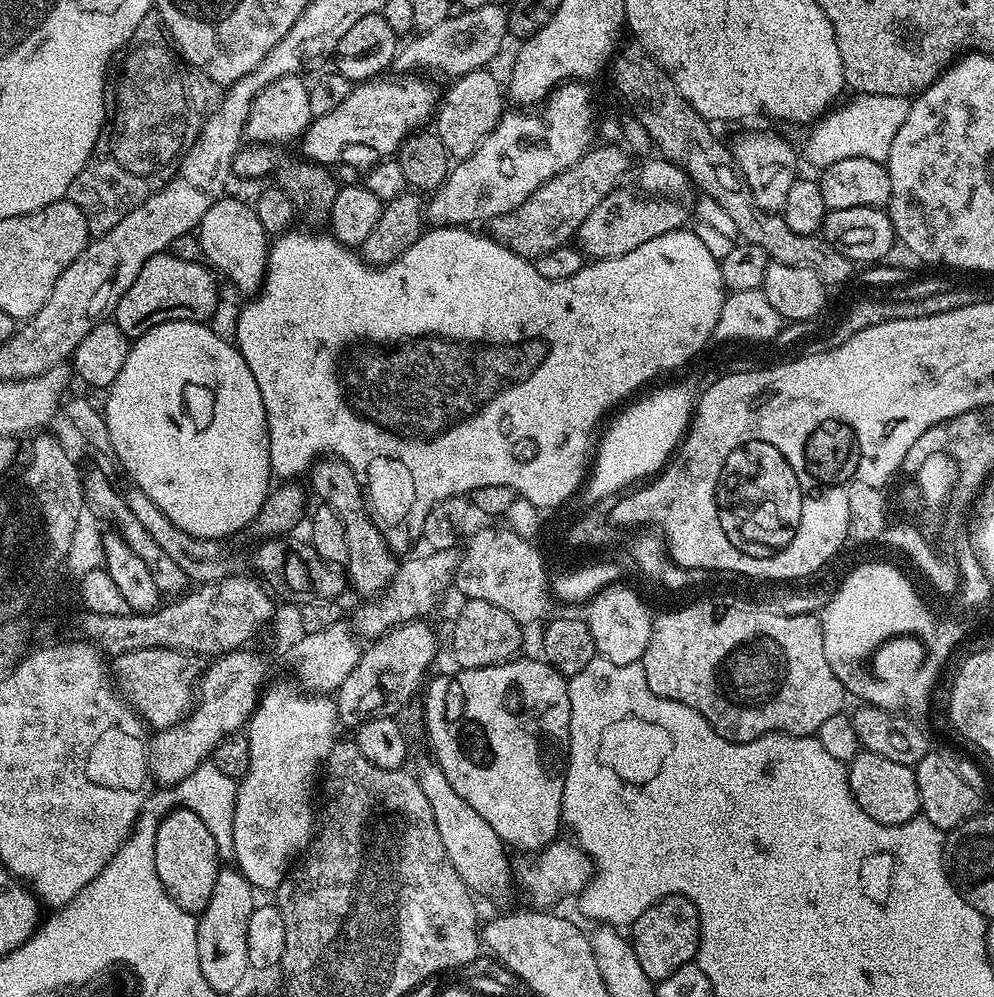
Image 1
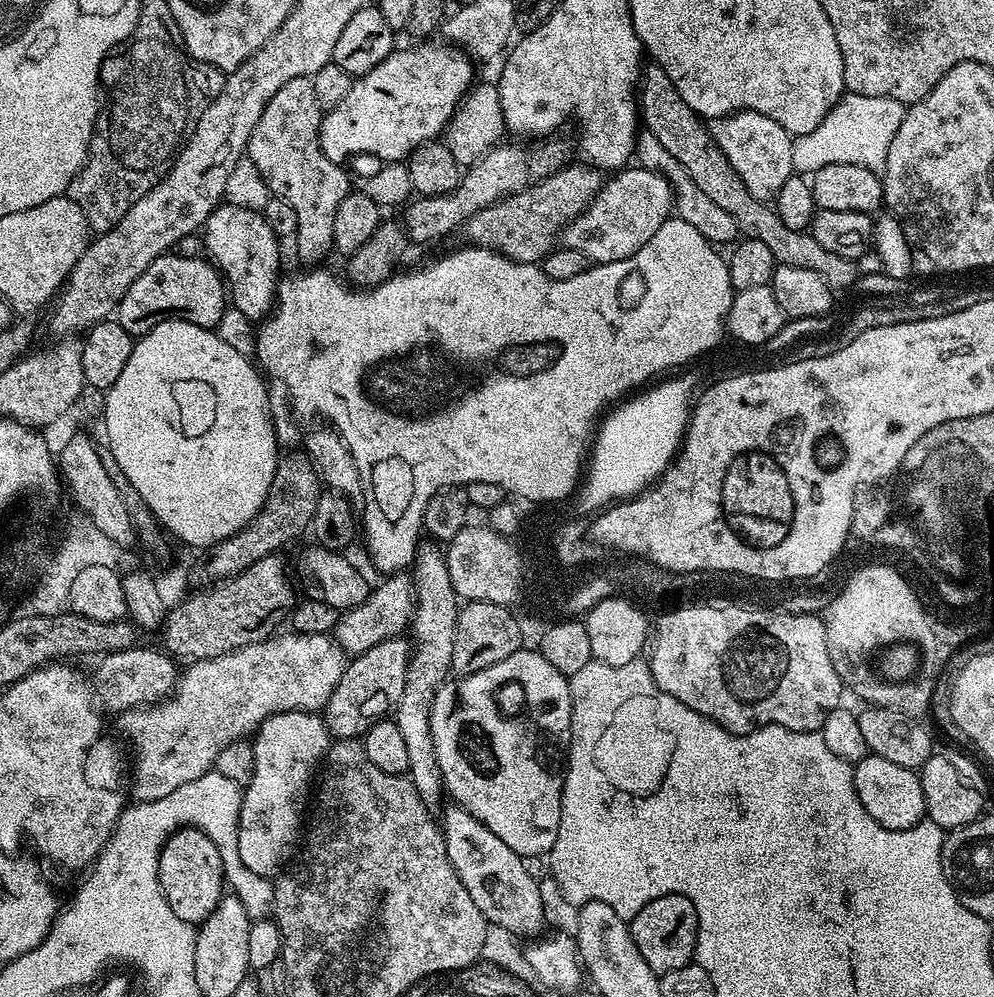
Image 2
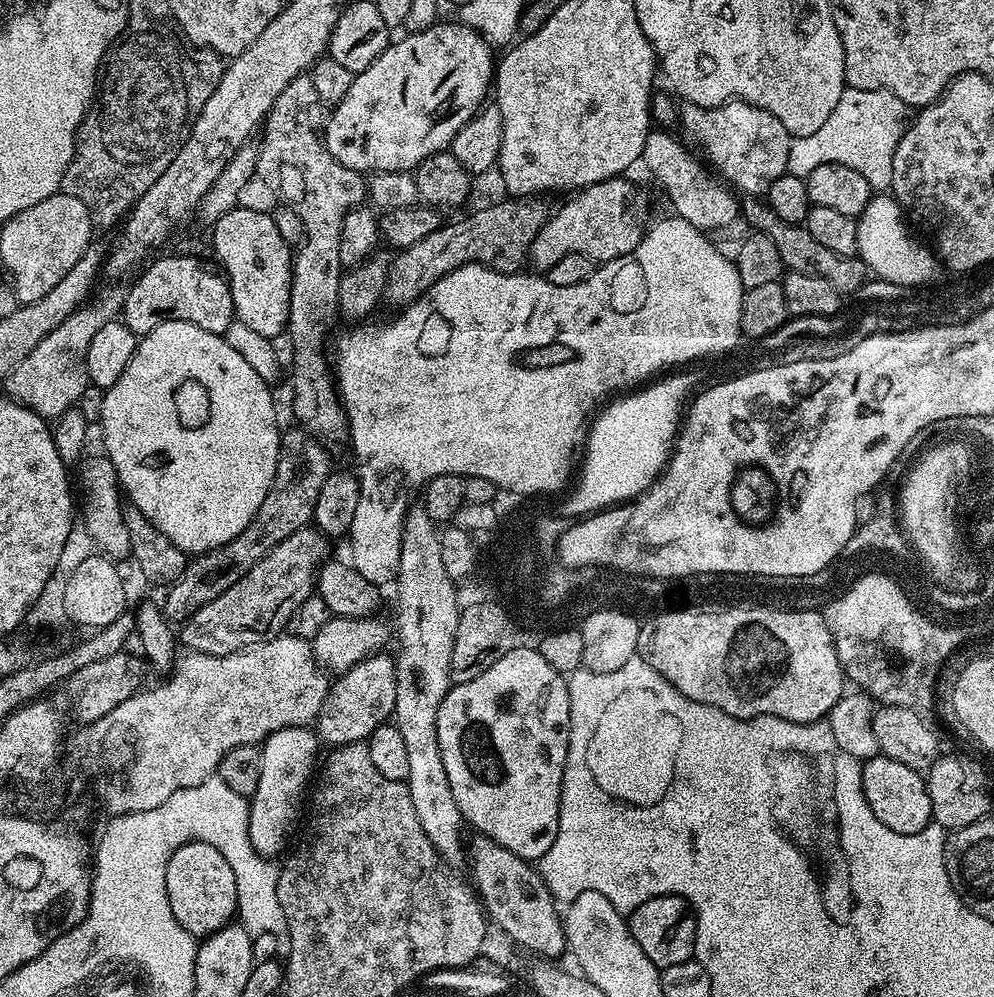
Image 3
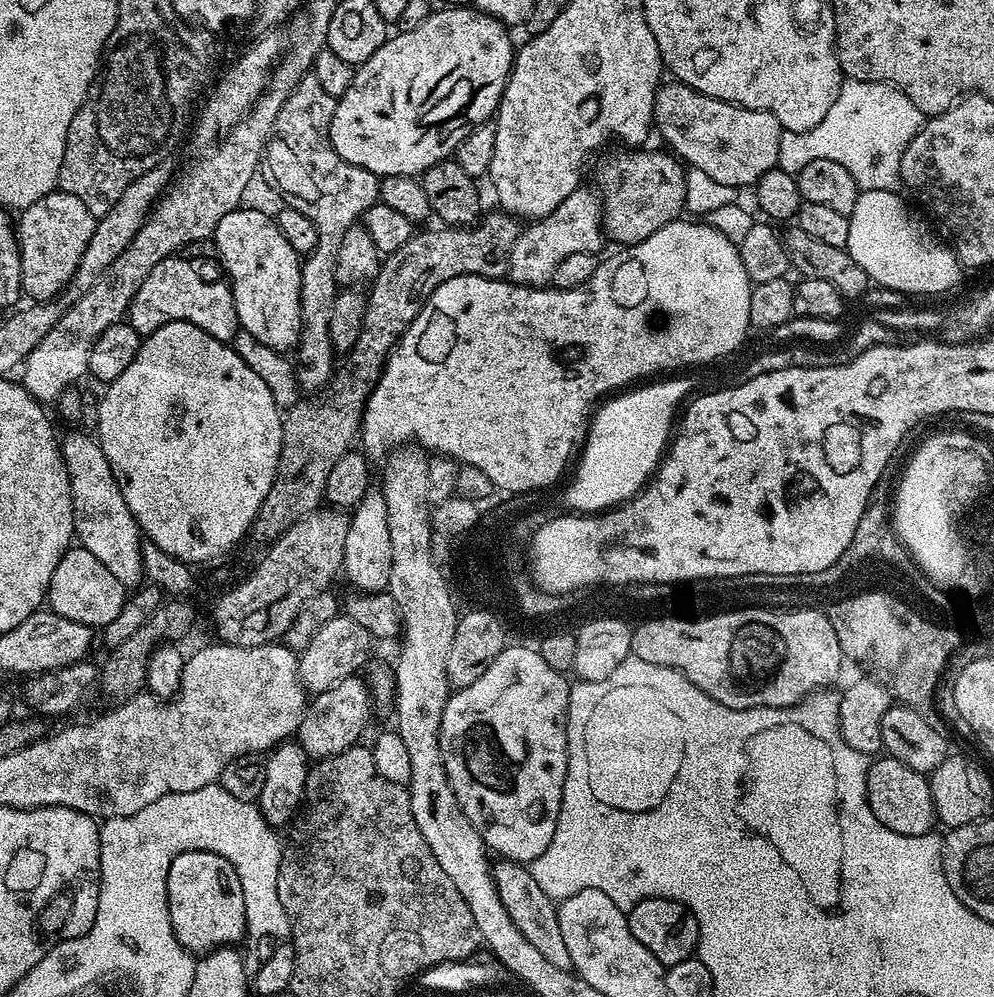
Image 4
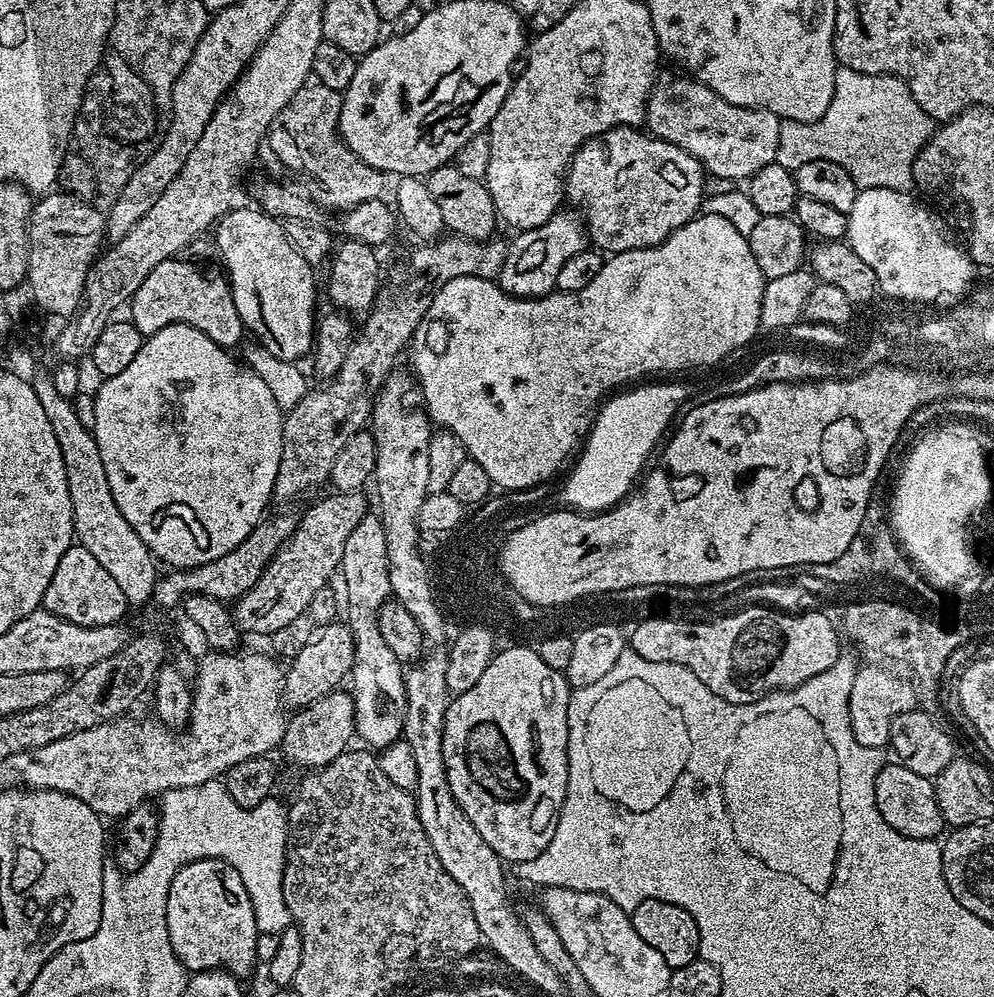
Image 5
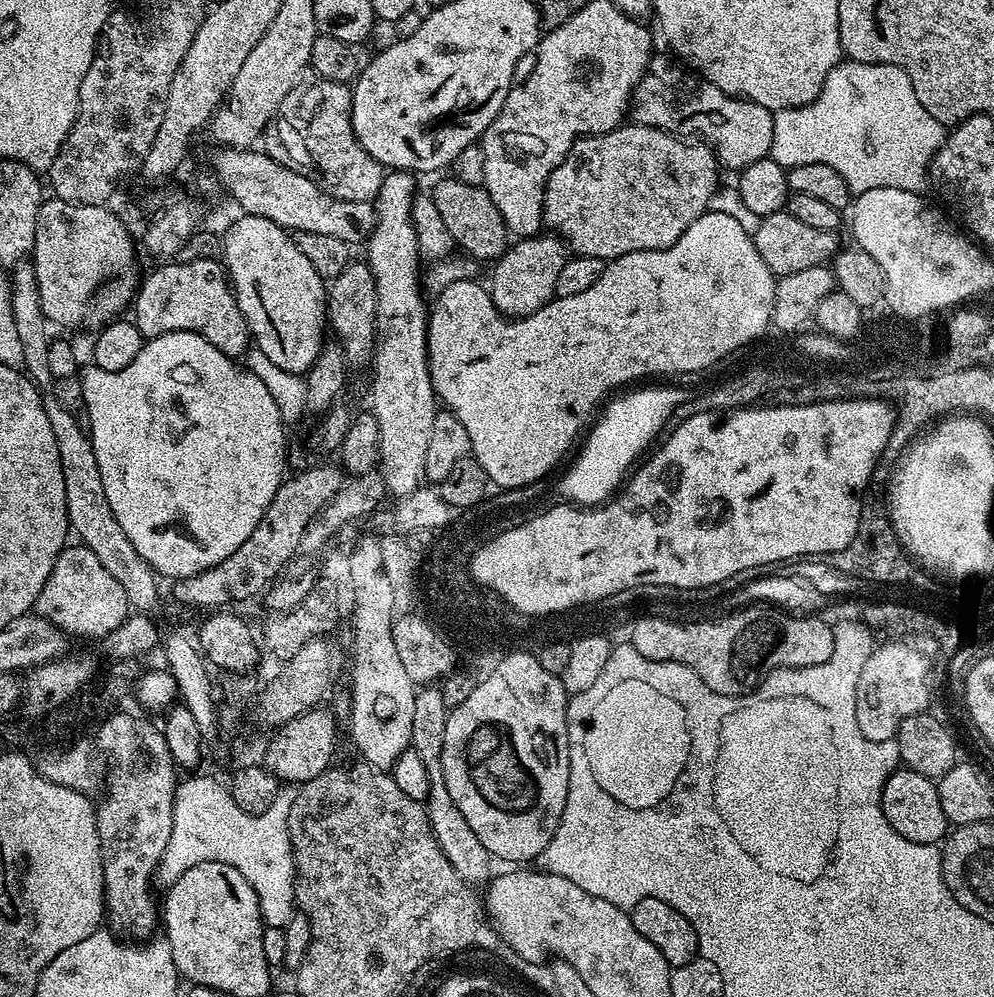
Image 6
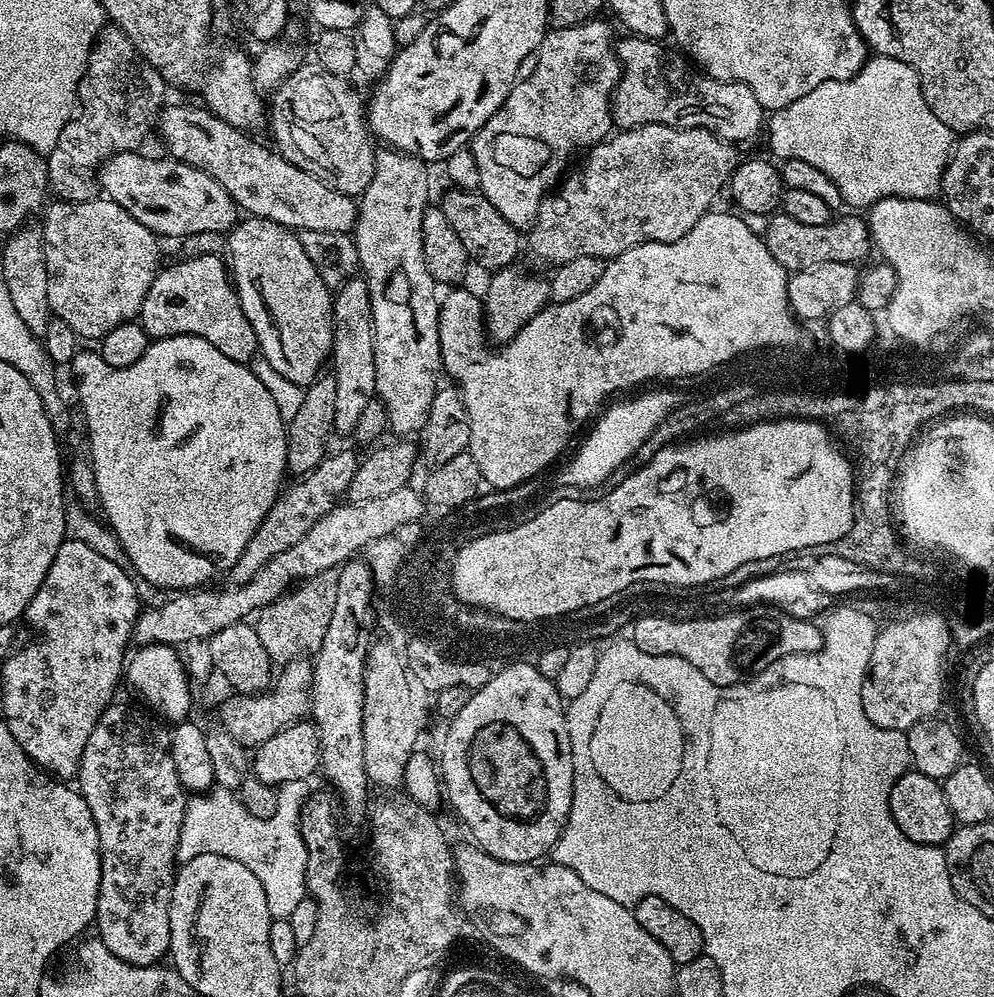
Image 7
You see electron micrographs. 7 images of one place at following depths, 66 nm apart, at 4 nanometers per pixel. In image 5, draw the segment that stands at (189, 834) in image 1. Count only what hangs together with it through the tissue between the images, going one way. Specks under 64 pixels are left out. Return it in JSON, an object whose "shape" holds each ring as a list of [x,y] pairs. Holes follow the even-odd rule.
{"shape":[[[224,858],[215,860],[195,860],[186,866],[182,866],[178,870],[178,874],[174,874],[174,882],[170,882],[170,894],[166,898],[166,926],[170,934],[170,946],[174,950],[177,958],[184,963],[189,973],[210,972],[213,970],[223,970],[232,973],[237,978],[245,978],[252,972],[252,967],[257,967],[256,959],[256,943],[260,937],[258,926],[254,922],[254,906],[250,906],[250,894],[246,894],[246,886],[242,886],[242,878],[240,877],[240,869],[235,863],[229,862]]]}

